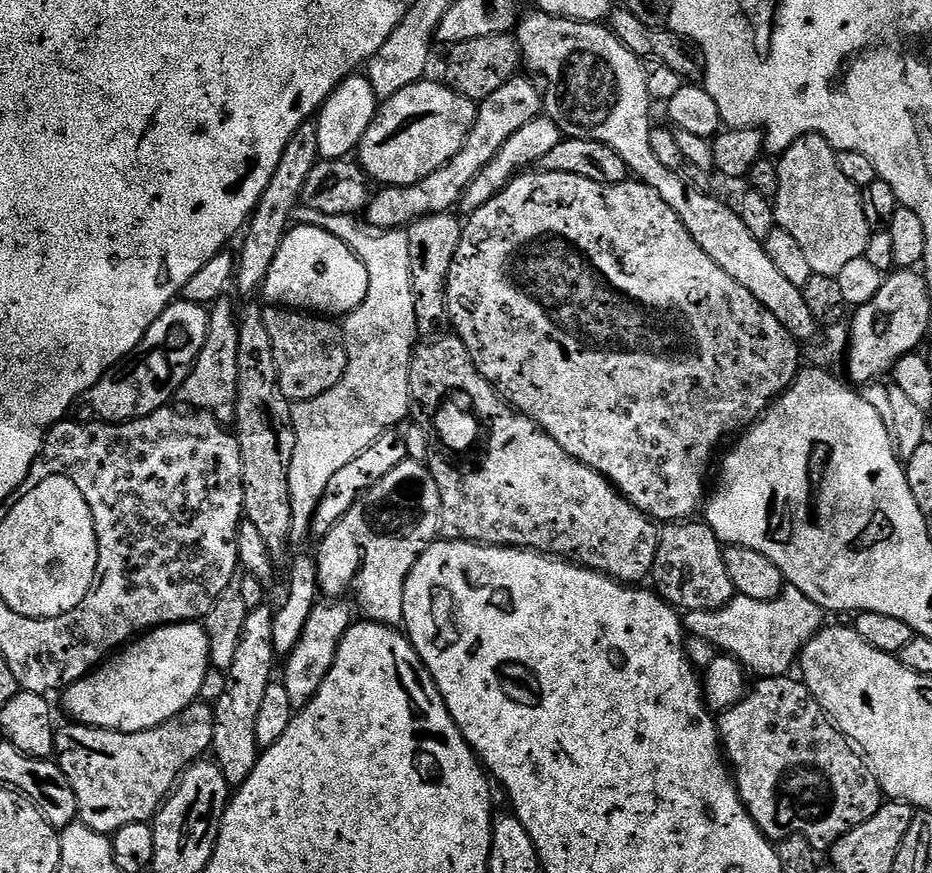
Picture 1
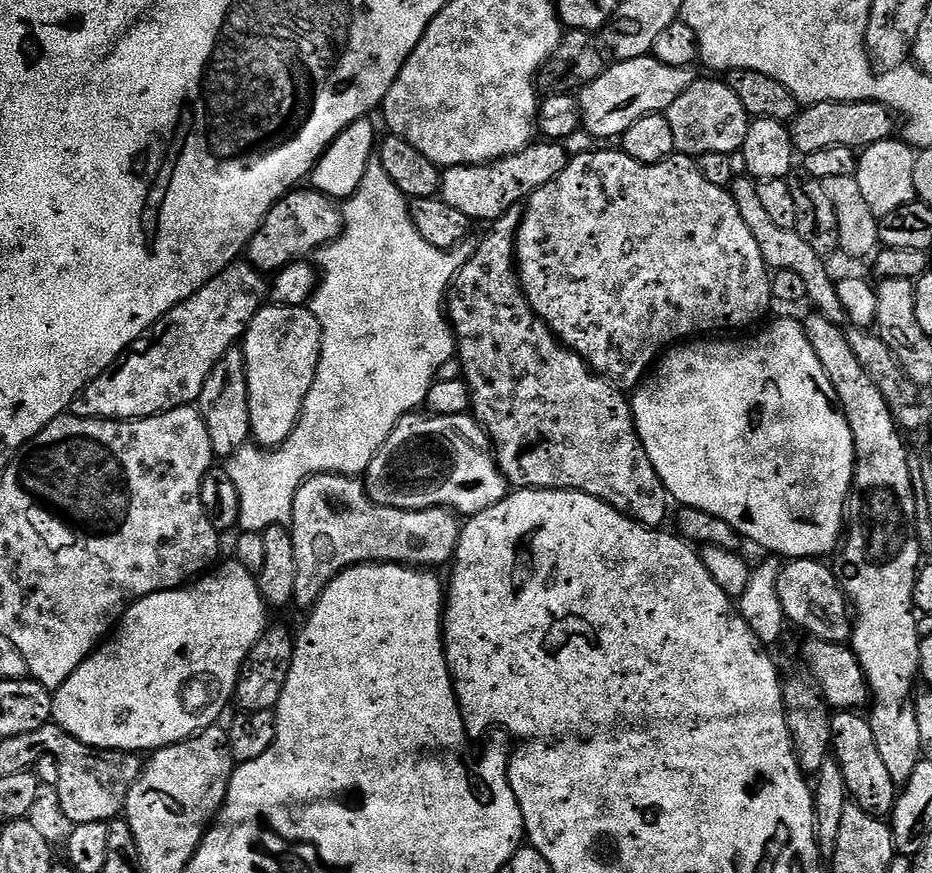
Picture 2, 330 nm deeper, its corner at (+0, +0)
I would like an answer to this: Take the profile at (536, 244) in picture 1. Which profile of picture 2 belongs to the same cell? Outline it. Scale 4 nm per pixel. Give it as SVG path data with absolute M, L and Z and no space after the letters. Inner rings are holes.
M616 150L616 152L580 152L577 156L575 153L569 159L566 170L562 170L562 174L558 174L558 178L554 178L546 186L542 186L528 197L523 213L524 221L520 223L520 230L516 235L516 267L520 273L520 284L524 287L524 293L530 302L530 306L547 322L552 332L560 339L560 342L572 349L572 351L577 352L589 364L593 372L596 372L606 380L611 380L617 385L623 386L625 389L635 389L649 375L650 369L659 361L665 350L671 349L673 346L687 341L689 338L699 337L701 334L732 334L735 333L732 332L735 328L748 328L751 324L758 323L767 314L768 307L773 307L772 276L770 275L768 265L762 258L762 250L758 248L758 239L754 238L754 234L746 226L745 219L739 214L738 206L734 202L731 191L728 188L719 188L718 186L714 186L713 183L708 182L703 176L699 163L691 156L677 154L657 164L643 164L627 156L623 150Z

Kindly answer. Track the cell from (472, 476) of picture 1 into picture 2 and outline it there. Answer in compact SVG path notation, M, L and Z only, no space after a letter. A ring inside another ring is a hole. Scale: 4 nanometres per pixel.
M519 207L512 208L503 216L491 221L489 228L492 229L485 234L484 241L476 248L476 253L465 264L463 261L459 265L456 278L450 285L450 295L446 300L446 314L458 341L458 364L460 360L461 366L464 367L462 378L468 384L468 389L472 391L471 415L488 433L488 438L494 445L496 467L507 478L513 489L573 488L576 492L585 492L610 506L614 506L614 510L626 514L631 520L636 520L639 524L644 524L648 528L659 529L663 525L660 523L668 516L670 497L662 478L658 478L658 470L654 470L654 462L650 462L650 454L646 454L646 446L636 429L629 397L613 381L606 380L593 372L589 364L577 352L562 344L547 322L532 309L526 298L524 287L520 284L520 273L516 267L516 235L520 230L520 223L523 221L524 213Z

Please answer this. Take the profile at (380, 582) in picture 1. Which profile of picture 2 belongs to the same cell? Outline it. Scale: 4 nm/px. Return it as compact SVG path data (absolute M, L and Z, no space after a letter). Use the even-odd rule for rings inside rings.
M409 414L403 420L398 422L398 426L390 434L390 438L383 446L383 451L393 452L396 457L391 460L390 457L384 456L385 454L378 454L370 462L366 473L366 487L368 495L382 508L397 508L403 512L417 512L418 510L426 510L427 508L450 508L453 512L459 514L461 517L467 518L470 516L477 516L480 512L485 512L490 506L494 506L498 502L502 502L505 496L510 491L510 485L507 478L500 473L499 468L496 467L496 458L492 451L494 445L488 438L488 433L471 415L465 414L462 416L433 416L431 414Z

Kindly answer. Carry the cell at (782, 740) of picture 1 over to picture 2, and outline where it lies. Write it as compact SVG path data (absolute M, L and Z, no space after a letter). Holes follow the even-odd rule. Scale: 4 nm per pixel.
M840 710L833 715L834 752L844 771L849 797L871 816L888 818L891 817L892 808L896 805L898 786L894 778L890 778L882 757L878 755L878 745L874 742L874 730L870 730L867 719L860 715L861 713L856 710Z

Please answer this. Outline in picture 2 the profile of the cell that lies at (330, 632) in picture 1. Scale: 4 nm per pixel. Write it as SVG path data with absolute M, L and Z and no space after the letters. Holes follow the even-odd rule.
M327 472L325 476L311 476L306 483L298 490L294 498L292 507L292 523L290 531L294 538L294 563L298 565L298 578L294 578L294 600L298 605L301 604L304 610L311 609L312 605L318 602L318 598L326 590L326 586L338 574L342 574L348 568L353 568L355 564L407 564L410 568L422 568L425 570L435 569L435 564L447 565L455 557L456 547L460 541L462 520L457 513L450 508L427 508L417 512L403 512L397 508L382 508L371 500L365 481L360 478L350 476L337 476L335 472Z

